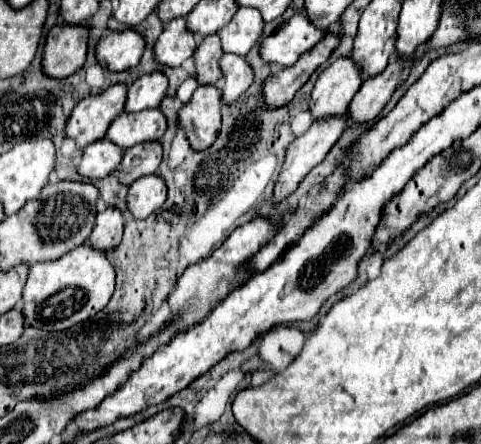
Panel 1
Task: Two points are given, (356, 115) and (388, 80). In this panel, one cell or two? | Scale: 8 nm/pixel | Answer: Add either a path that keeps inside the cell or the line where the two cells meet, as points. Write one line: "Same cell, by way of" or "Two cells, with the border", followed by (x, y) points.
Same cell, by way of (372, 94)

